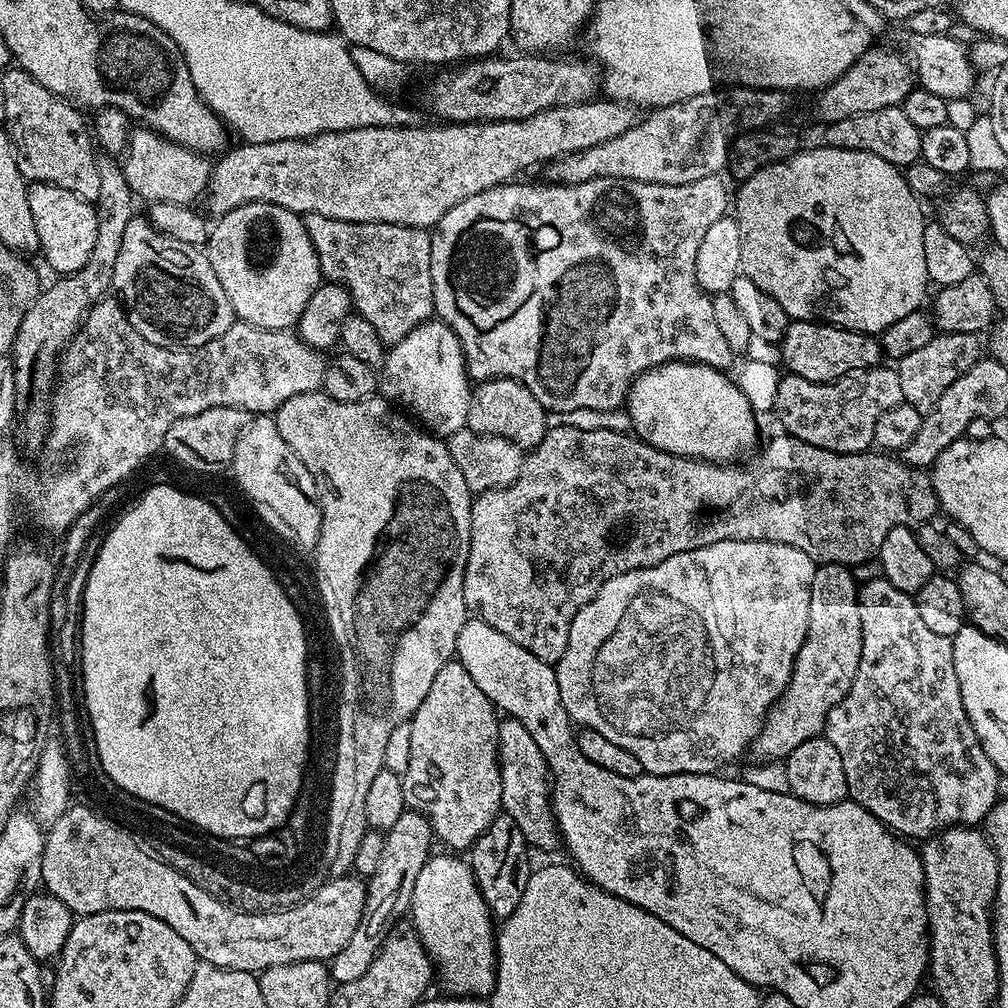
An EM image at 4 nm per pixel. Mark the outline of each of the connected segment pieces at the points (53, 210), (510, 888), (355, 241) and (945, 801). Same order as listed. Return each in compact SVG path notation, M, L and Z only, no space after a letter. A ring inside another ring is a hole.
M33 183L28 190L30 214L34 214L34 230L38 230L39 251L44 252L44 260L56 271L67 274L82 270L94 241L98 235L96 209L89 201L78 198L53 184Z
M503 814L496 816L494 822L490 822L490 826L486 826L484 833L472 843L470 867L478 890L482 898L486 898L486 906L497 921L507 920L514 910L518 910L518 902L522 902L522 890L526 890L530 875L528 852L530 846L522 838L522 830L518 830L514 818Z
M322 214L303 217L306 230L318 254L320 274L325 281L342 284L350 294L353 309L378 334L386 346L406 338L418 325L433 315L432 279L430 278L431 235L425 229L346 222L322 218Z
M883 577L865 581L858 590L859 617L862 623L862 657L859 658L858 670L855 671L854 681L850 690L838 705L830 710L827 715L827 726L824 731L825 739L831 742L834 750L841 755L842 766L845 767L847 792L849 799L856 804L868 809L889 831L901 837L915 840L929 839L949 827L973 827L983 823L999 800L1000 783L1002 777L997 768L990 762L989 756L977 742L970 720L966 717L965 707L962 706L961 690L958 688L958 678L954 673L953 644L949 636L936 634L923 624L923 619L918 613L915 599L907 592L898 590L897 587Z

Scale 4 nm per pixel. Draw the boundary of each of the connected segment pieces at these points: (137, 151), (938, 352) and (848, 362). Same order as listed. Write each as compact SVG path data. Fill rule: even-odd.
M143 126L137 127L128 137L128 147L122 153L122 167L133 197L140 199L141 196L144 202L195 205L195 200L207 193L208 179L212 177L212 164L207 155L192 152Z
M940 332L930 338L926 346L906 354L906 358L902 358L895 365L898 382L902 382L904 403L914 406L914 410L922 414L927 414L936 405L938 398L946 394L946 389L954 386L957 378L962 378L962 374L966 374L966 370L970 370L970 366L974 366L976 361L981 359L980 339L975 332Z
M794 320L780 341L780 358L791 375L806 378L811 384L829 384L843 376L851 376L864 368L874 368L881 363L882 349L879 339L866 332L851 332L815 320Z

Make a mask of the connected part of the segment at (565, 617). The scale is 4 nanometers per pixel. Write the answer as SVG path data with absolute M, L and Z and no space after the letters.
M558 426L549 428L542 442L538 442L538 446L525 455L524 465L514 483L505 488L491 488L489 492L481 492L473 499L470 550L464 571L464 601L473 617L485 620L490 626L494 626L494 630L502 630L506 638L518 642L518 646L530 650L530 654L554 666L562 658L562 654L566 654L566 642L570 638L570 626L574 622L574 614L578 614L578 610L582 610L582 606L586 606L586 602L593 600L598 590L602 590L602 586L618 574L658 566L658 562L666 562L666 558L674 554L682 554L686 550L698 550L702 546L727 540L782 542L786 546L794 546L802 550L802 554L816 561L817 565L853 566L879 557L882 542L886 542L886 534L890 534L894 526L899 524L919 526L931 521L935 512L938 512L938 505L931 475L925 469L905 464L903 459L885 454L880 450L835 452L826 450L822 446L814 446L810 442L802 442L796 436L780 434L776 440L776 452L760 450L743 466L729 466L663 452L628 432L615 432L609 428L578 430L574 426Z

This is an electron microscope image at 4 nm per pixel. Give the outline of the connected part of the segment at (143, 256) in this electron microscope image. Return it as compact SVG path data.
M140 214L133 215L130 226L126 226L126 234L122 234L122 247L118 249L112 288L122 301L134 330L138 330L146 342L158 346L197 348L210 342L210 338L221 336L234 322L226 290L222 290L222 282L218 282L218 274L214 274L214 266L210 266L207 251L162 234Z

